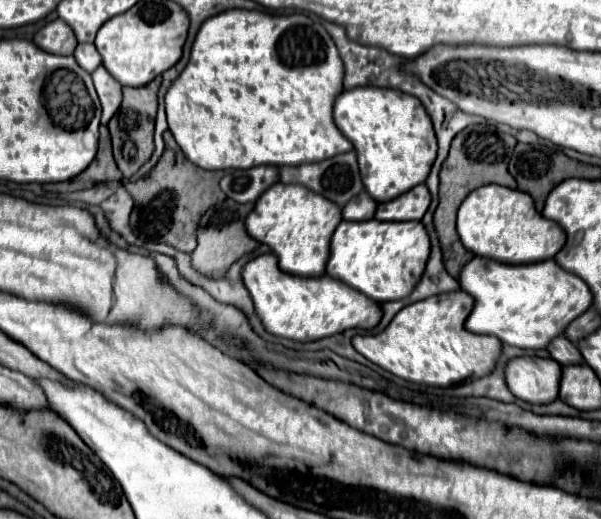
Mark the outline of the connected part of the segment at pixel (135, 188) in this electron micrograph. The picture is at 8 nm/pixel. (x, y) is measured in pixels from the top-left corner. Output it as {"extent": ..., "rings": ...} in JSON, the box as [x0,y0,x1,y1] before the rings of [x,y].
{"extent":[125,130,225,252],"rings":[[[169,130],[163,134],[163,138],[165,138],[165,152],[157,168],[153,168],[149,176],[137,182],[129,182],[125,186],[127,192],[135,198],[135,208],[131,214],[131,228],[145,242],[163,242],[179,250],[193,252],[197,246],[195,232],[199,228],[201,216],[213,204],[219,202],[219,194],[225,200],[225,194],[219,188],[219,180],[223,172],[199,170],[195,164],[191,164],[185,158],[185,154],[177,146]]]}

